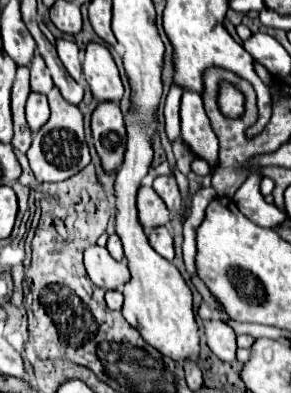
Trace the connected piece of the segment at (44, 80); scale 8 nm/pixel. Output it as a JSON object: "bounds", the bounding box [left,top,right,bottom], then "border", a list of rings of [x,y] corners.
{"bounds":[29,54,53,94],"border":[[[39,54],[33,58],[29,70],[31,70],[31,92],[49,94],[53,88],[53,80],[51,80],[51,74],[47,72],[45,62],[41,60]]]}

